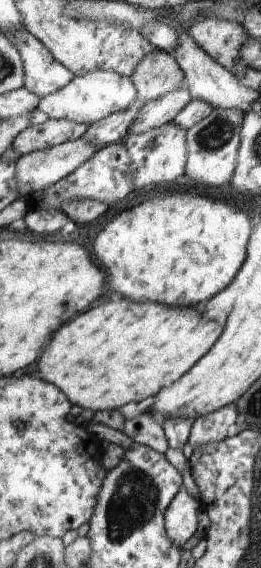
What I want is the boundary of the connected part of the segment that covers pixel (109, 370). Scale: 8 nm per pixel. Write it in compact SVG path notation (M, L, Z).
M120 298L102 306L92 308L86 314L80 314L76 322L58 330L46 354L40 358L42 377L59 386L73 404L82 408L97 410L118 410L130 402L142 402L150 396L156 396L162 388L178 382L188 370L192 370L198 360L202 360L214 342L222 336L228 312L222 312L218 318L208 320L198 306L166 306L162 302L134 302Z

